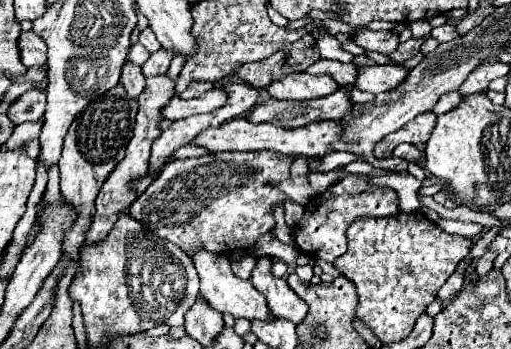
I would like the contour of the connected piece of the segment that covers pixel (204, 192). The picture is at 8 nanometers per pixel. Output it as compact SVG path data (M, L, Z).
M272 150L220 152L168 162L160 172L160 176L148 186L148 190L132 202L130 216L144 222L146 228L156 232L160 238L182 248L188 256L192 256L198 250L210 250L218 254L228 254L234 250L250 250L262 234L274 228L272 210L276 206L284 206L286 202L286 196L274 186L290 178L292 162L294 162L292 156L284 156Z

